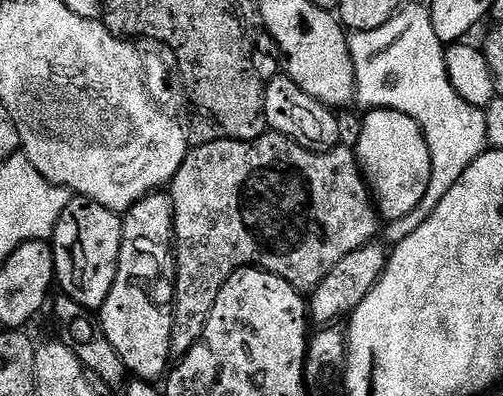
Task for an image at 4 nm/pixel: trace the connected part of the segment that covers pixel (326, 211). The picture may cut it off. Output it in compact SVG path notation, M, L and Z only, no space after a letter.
M266 131L254 141L205 141L200 144L194 144L186 153L179 171L173 176L167 189L167 196L173 203L173 249L175 250L175 270L177 269L177 282L173 285L173 302L171 302L173 326L171 327L169 355L173 359L186 357L191 347L199 343L203 335L203 327L207 327L211 307L215 307L215 299L219 299L219 291L223 283L227 283L227 279L235 271L250 267L265 269L268 273L279 275L279 279L287 279L287 283L291 283L291 287L295 287L298 293L309 295L324 277L331 275L331 271L339 267L340 261L347 259L347 255L351 255L351 251L359 251L364 245L370 244L376 238L373 236L376 233L378 236L379 233L377 206L371 196L370 186L361 172L361 166L357 164L356 152L352 149L338 147L326 153L312 153L309 149L299 147L299 143L287 139L283 134L272 131Z

